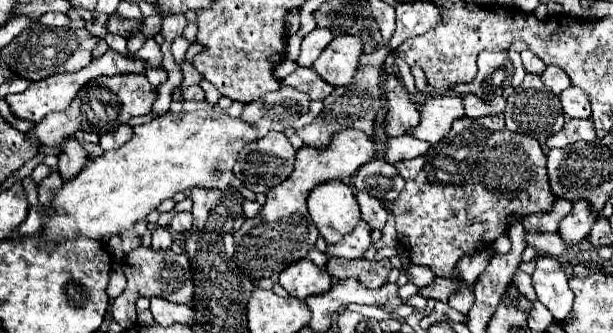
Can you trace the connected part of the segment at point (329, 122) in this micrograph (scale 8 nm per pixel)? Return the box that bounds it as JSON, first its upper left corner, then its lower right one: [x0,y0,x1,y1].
[297,66,385,148]

